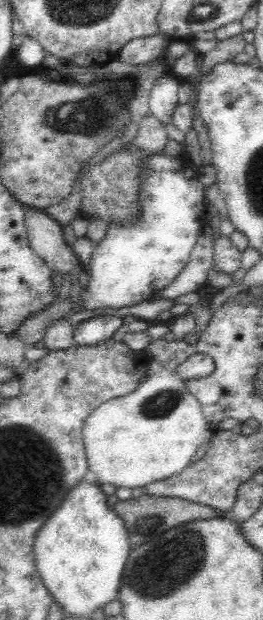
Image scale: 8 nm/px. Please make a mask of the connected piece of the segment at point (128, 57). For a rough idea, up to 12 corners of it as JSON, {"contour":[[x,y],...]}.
{"contour":[[159,32],[126,42],[117,59],[145,64],[166,54]]}

